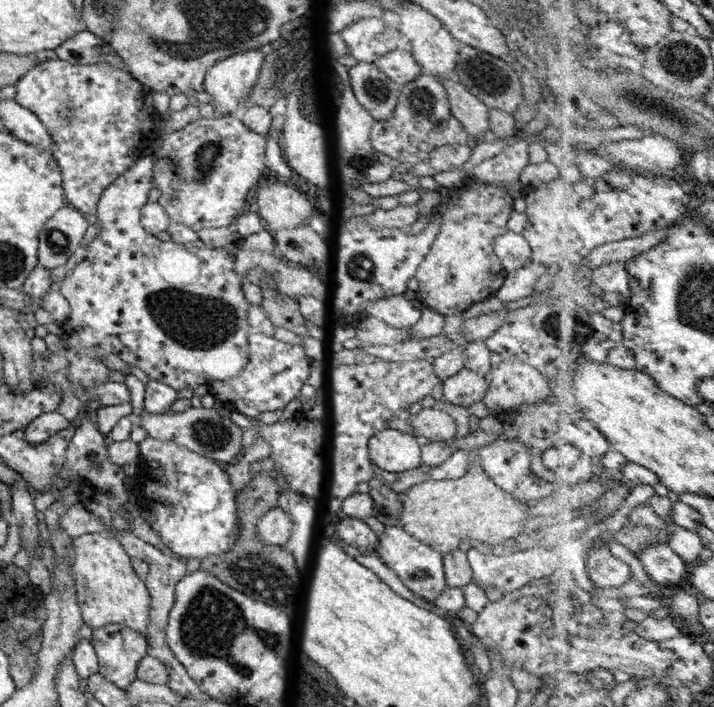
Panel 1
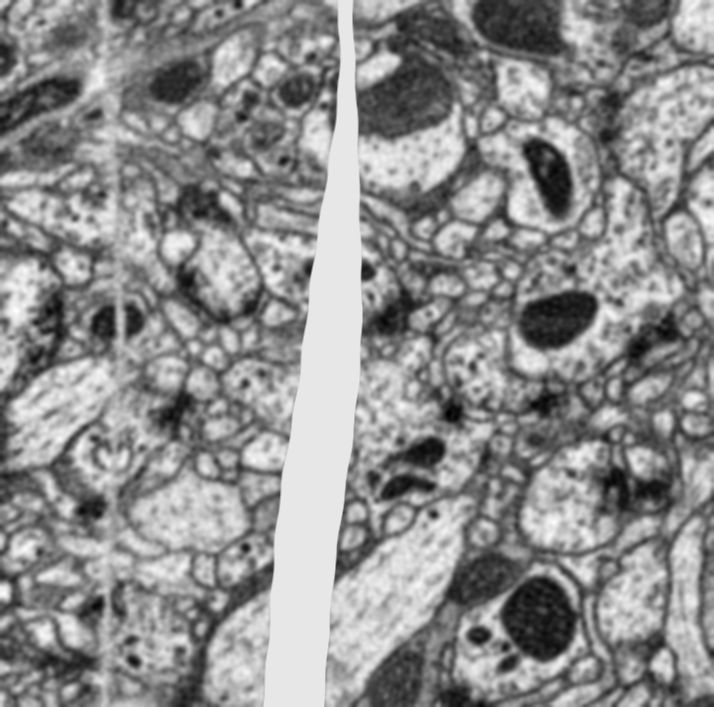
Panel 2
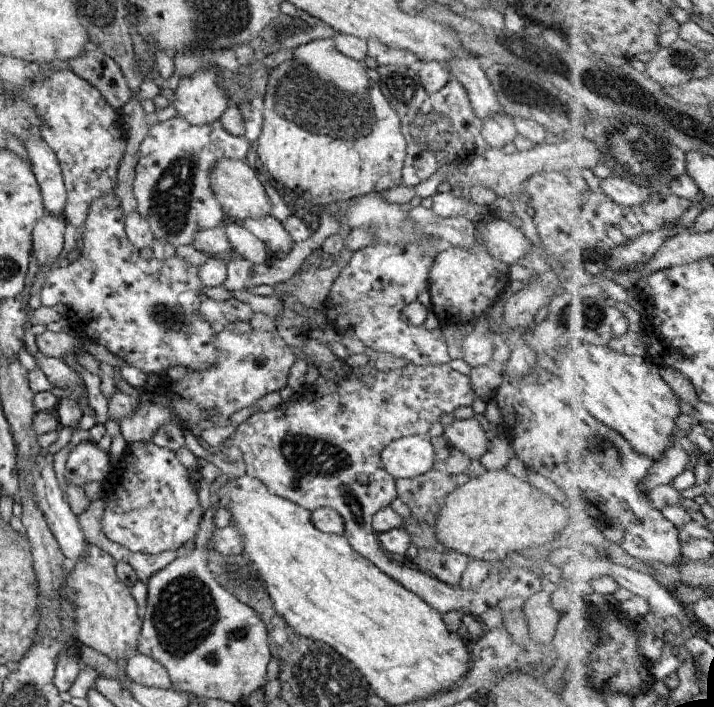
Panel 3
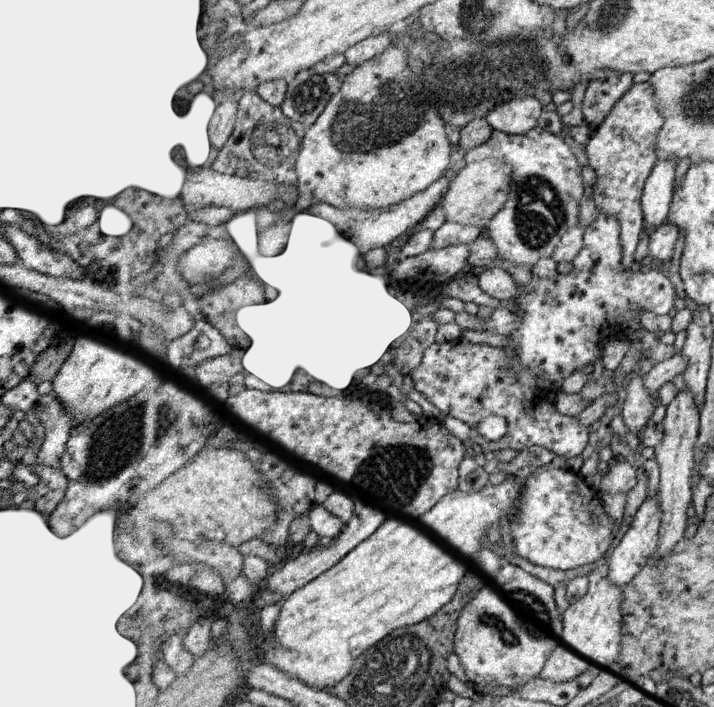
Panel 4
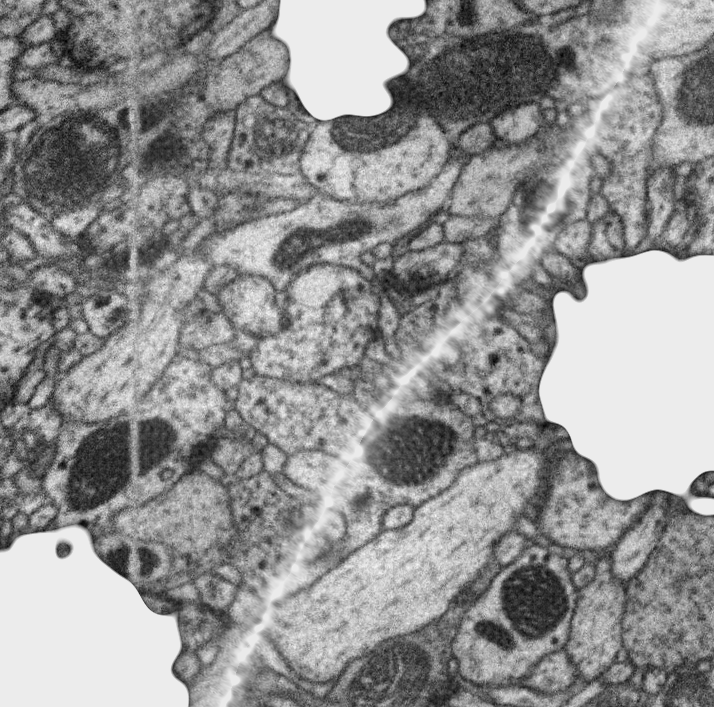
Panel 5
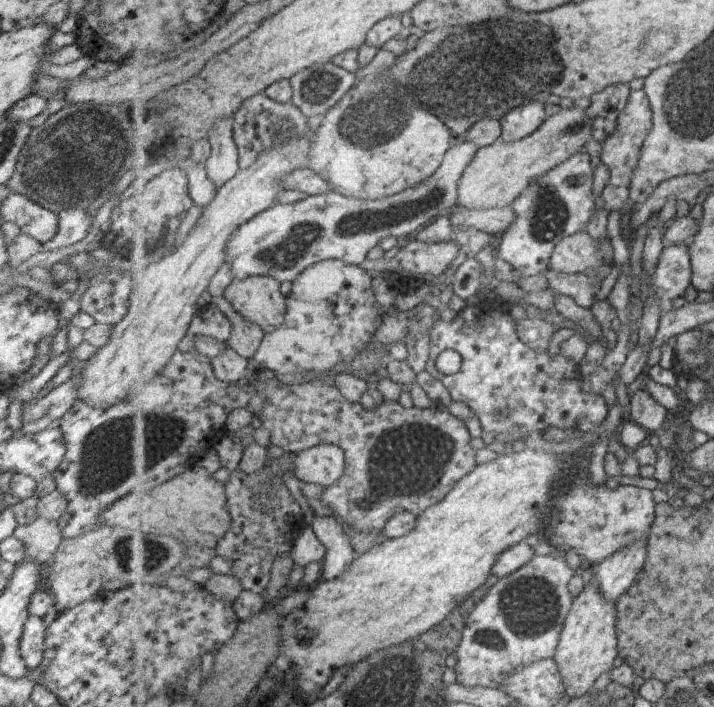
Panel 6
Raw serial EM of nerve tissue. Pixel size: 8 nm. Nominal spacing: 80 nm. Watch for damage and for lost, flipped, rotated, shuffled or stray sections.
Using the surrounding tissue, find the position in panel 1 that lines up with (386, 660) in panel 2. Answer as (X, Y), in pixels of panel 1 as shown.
(317, 658)

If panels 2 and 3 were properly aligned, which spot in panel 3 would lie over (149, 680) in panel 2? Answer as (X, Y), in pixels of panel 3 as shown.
(530, 681)

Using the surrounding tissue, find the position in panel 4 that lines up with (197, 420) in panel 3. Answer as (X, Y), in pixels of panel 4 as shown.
(506, 436)

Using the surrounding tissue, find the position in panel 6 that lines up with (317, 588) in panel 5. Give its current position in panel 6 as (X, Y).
(314, 595)

